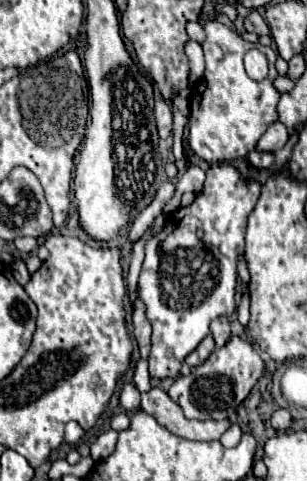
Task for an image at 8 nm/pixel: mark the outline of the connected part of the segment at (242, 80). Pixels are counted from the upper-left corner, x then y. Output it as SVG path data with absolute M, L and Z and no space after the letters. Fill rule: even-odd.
M220 21L206 23L206 41L202 45L204 57L206 57L206 71L202 77L204 87L198 87L196 93L190 97L190 149L208 161L214 163L232 163L250 151L254 151L258 139L262 133L278 121L276 103L280 99L280 93L274 89L272 81L276 77L274 61L276 53L272 47L266 47L266 55L270 63L270 75L262 81L254 81L246 75L242 65L242 55L254 47L254 43L248 43L240 39L238 33L222 25Z

